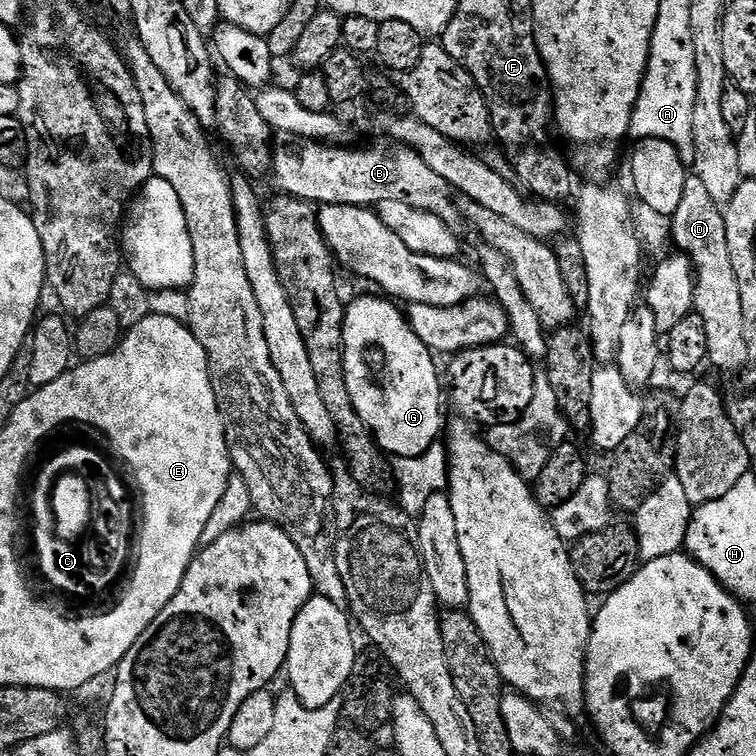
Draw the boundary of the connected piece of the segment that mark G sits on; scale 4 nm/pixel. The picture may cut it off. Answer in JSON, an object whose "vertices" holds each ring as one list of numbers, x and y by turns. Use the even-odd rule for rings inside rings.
{"vertices":[[383,295,376,296,360,296,356,301,347,305,344,313,344,373,346,374,346,390,350,390,350,402,354,402,354,410,358,410,358,418,362,418,362,422,366,422,366,426,372,429,372,436,378,443,380,448,389,457,397,456,420,456,426,450,430,450,430,446,437,443,439,434,442,432,442,424,440,428,440,376,436,373,436,364,434,354,424,345,422,338,418,338,418,334,412,329,409,317,404,316,395,308,397,305,391,299,385,298]]}

